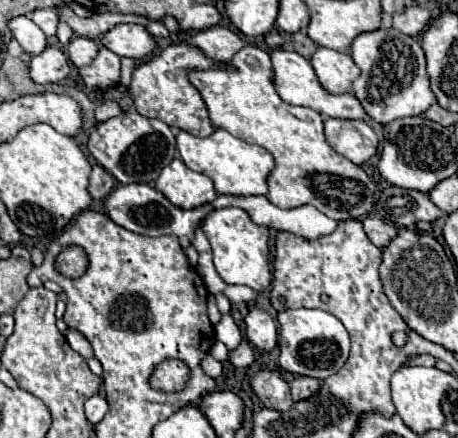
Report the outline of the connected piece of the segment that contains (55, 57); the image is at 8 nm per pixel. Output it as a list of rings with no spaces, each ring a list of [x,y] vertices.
[[[46,47],[40,55],[34,55],[30,61],[30,77],[36,83],[54,83],[62,81],[70,73],[70,63],[66,53],[60,47]]]

